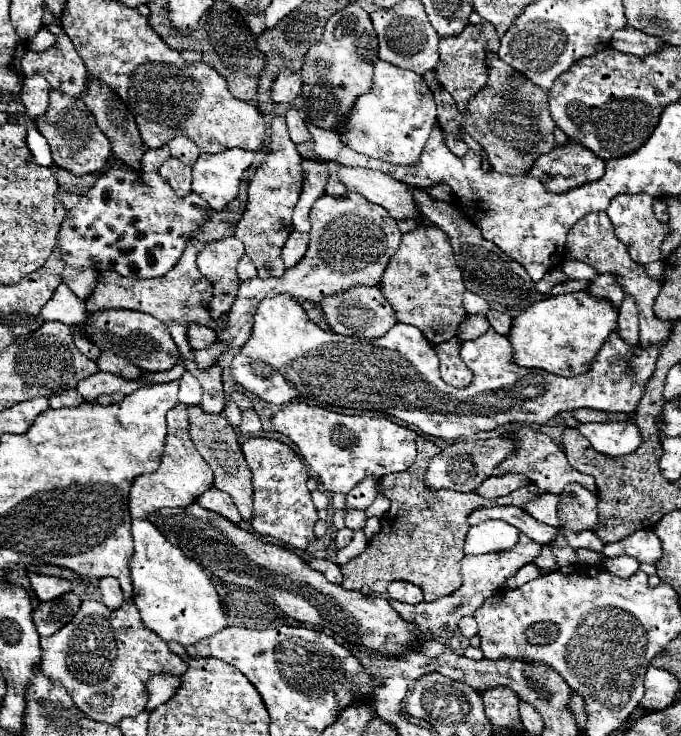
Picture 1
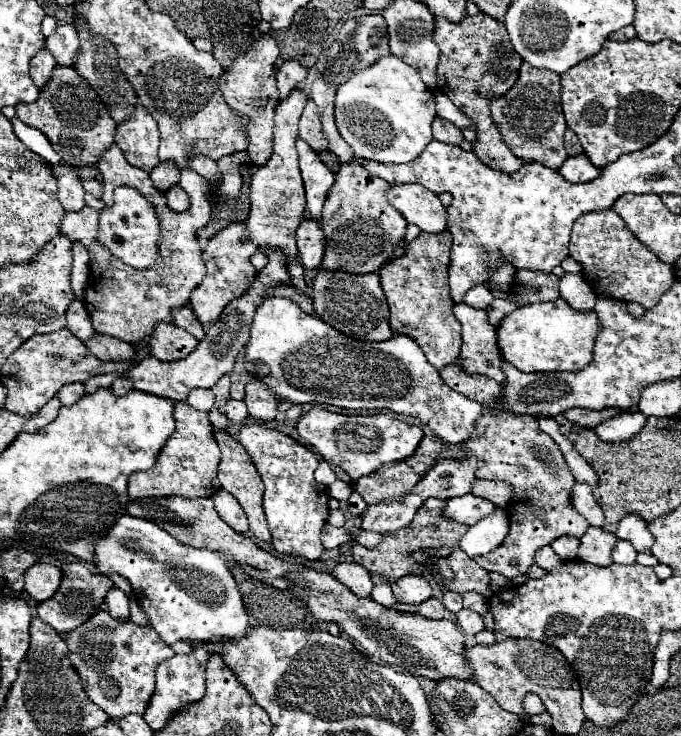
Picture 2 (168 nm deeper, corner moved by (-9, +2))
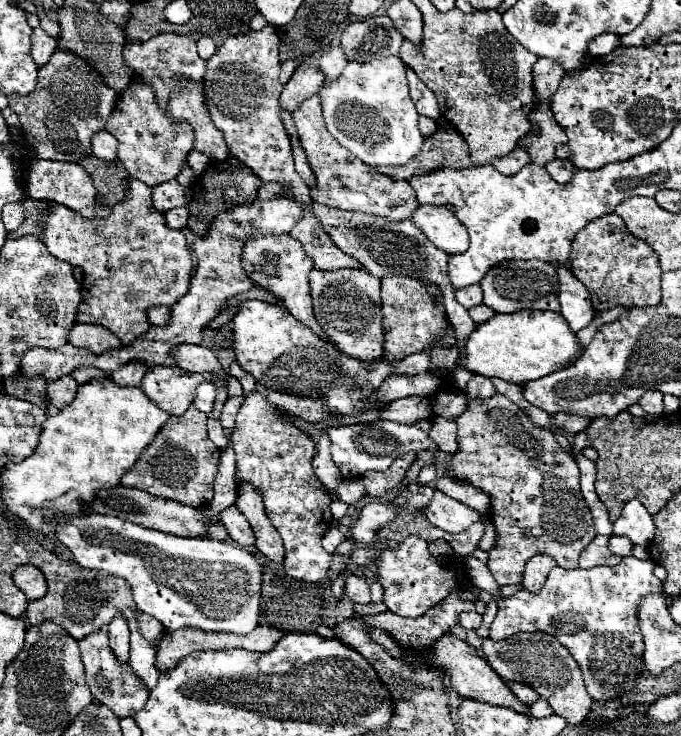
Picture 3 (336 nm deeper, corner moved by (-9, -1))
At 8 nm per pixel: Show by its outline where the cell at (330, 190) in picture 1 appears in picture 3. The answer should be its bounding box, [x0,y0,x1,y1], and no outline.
[319,47,347,83]

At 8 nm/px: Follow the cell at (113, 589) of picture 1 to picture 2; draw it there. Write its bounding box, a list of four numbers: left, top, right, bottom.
[105,588,129,620]

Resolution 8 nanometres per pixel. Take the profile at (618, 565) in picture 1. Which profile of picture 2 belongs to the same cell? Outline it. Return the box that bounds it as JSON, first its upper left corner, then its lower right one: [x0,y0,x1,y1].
[613,540,637,564]

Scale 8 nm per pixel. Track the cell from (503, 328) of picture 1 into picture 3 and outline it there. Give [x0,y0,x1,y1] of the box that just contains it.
[469,305,495,323]

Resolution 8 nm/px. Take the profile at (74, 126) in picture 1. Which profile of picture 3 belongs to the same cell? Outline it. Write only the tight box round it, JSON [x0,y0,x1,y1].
[9,51,117,163]

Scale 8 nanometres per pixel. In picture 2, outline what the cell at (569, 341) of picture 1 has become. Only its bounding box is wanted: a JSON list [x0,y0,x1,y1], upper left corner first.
[497,298,599,372]

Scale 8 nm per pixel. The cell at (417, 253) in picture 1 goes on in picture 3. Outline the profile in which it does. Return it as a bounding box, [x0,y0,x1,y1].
[381,275,459,375]

